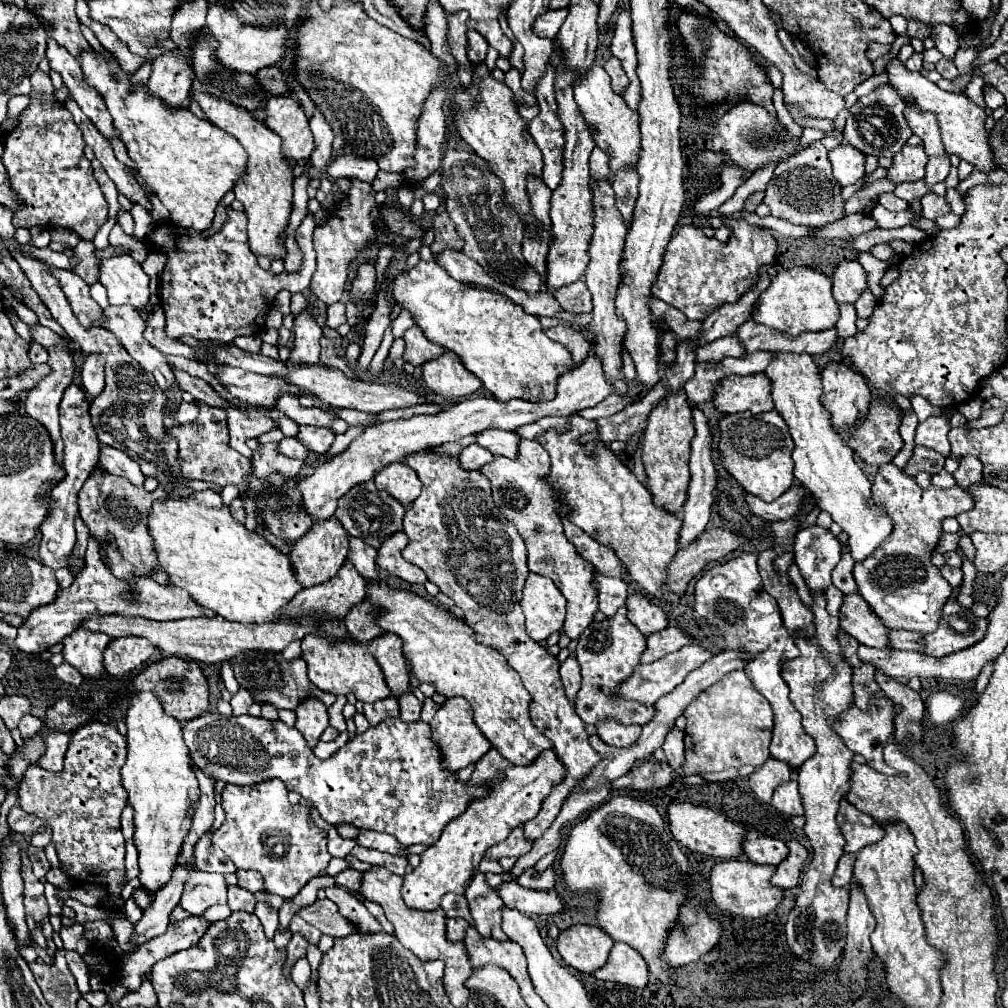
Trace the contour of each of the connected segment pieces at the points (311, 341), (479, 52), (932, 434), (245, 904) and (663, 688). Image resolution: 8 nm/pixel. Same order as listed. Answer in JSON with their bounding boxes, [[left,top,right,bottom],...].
[[286,311,322,363],[468,31,488,65],[916,409,950,457],[228,887,254,913],[620,645,712,705]]

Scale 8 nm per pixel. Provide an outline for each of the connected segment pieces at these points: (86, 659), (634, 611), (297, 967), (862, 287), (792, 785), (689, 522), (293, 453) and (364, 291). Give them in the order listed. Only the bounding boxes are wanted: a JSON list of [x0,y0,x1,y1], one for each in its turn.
[[62,627,110,677],[626,591,668,633],[290,957,310,989],[832,261,866,303],[772,779,802,817],[680,409,716,547],[278,437,308,459],[352,263,376,301]]

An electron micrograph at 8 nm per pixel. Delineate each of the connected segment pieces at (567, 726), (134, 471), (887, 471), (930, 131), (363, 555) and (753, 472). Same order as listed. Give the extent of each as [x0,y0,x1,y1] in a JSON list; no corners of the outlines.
[[402,449,600,839],[100,447,146,485],[854,463,974,635],[906,105,946,157],[348,537,382,583],[720,413,794,501]]

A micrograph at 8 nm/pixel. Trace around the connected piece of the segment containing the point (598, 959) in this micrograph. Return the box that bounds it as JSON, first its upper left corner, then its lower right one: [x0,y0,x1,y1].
[556,925,614,973]

